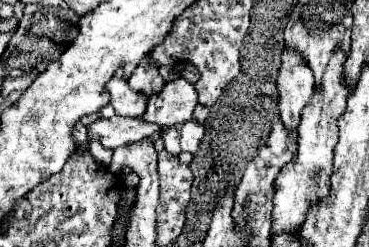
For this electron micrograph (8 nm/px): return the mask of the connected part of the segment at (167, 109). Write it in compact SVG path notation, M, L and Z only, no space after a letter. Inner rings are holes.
M184 77L164 83L160 93L148 97L148 109L144 113L146 121L158 125L176 125L192 119L194 107L198 103L196 89Z

